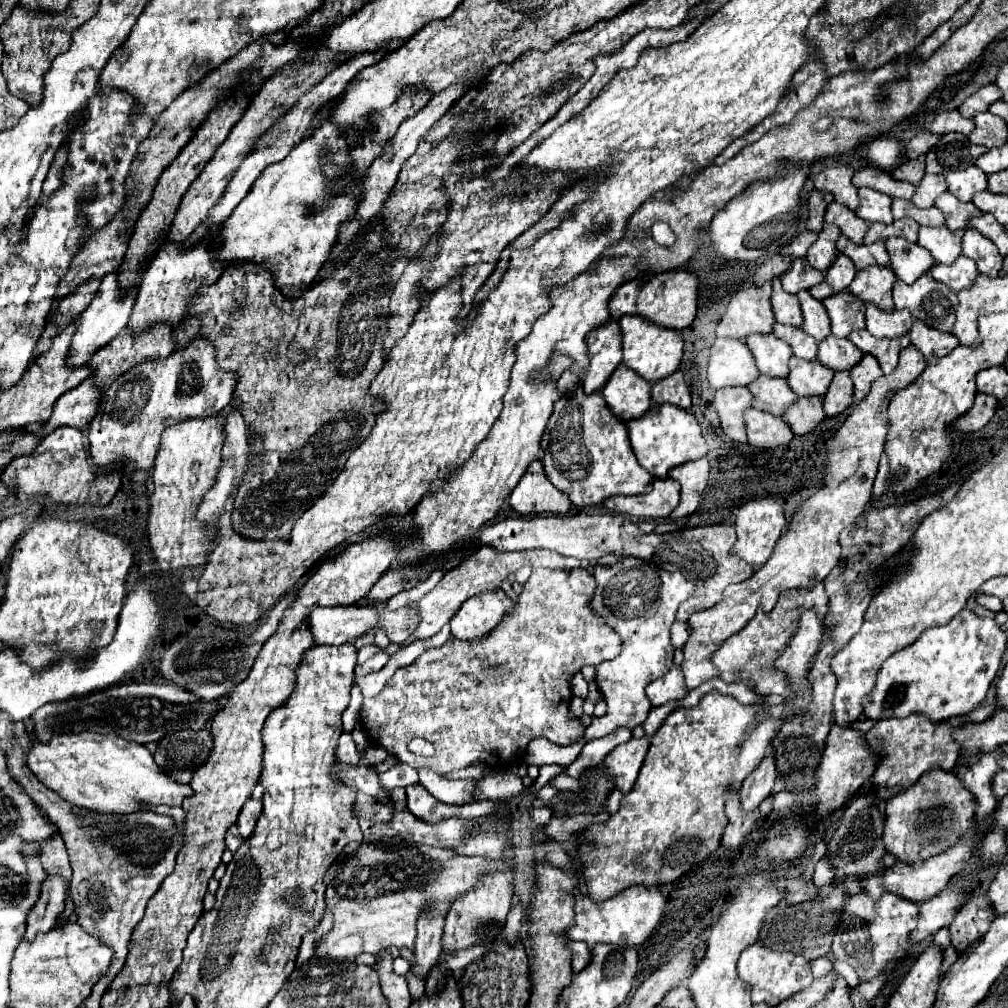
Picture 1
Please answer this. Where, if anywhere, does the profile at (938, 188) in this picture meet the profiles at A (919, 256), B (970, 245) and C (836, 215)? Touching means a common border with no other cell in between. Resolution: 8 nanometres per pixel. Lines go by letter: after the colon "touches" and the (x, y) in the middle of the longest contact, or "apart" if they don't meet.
A: apart
B: apart
C: apart

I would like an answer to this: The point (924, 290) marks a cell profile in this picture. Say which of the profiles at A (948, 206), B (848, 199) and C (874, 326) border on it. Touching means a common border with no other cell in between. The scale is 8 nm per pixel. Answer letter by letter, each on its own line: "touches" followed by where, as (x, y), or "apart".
A: apart
B: apart
C: touches (907, 310)

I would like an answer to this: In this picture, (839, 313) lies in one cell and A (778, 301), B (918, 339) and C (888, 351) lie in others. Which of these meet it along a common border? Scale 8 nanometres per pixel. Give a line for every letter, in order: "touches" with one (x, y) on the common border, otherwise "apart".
A: apart
B: apart
C: touches (856, 330)

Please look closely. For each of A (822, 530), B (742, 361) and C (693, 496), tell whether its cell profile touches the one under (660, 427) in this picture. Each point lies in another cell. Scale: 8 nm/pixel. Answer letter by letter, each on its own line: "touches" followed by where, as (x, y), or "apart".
A: apart
B: apart
C: touches (683, 463)

